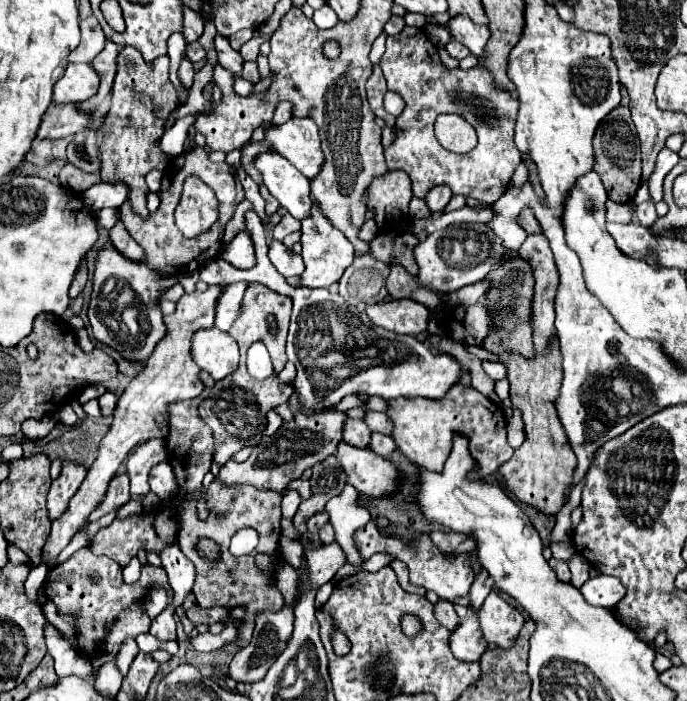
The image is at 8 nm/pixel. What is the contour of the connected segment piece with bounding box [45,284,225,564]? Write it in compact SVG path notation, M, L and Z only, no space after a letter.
M219 284L219 286L209 286L205 292L183 294L177 302L175 312L165 316L167 336L157 344L157 348L145 362L145 370L141 374L137 374L131 380L131 384L127 386L127 390L121 394L121 398L115 406L115 412L113 412L111 428L99 446L99 456L97 456L95 464L87 472L87 478L83 480L77 494L71 498L67 512L51 526L51 534L45 544L45 558L49 564L71 542L71 538L75 536L79 526L83 526L87 522L89 514L95 510L95 506L101 502L103 494L107 492L109 480L115 476L117 468L127 458L131 448L135 448L137 444L143 444L145 440L151 440L151 438L165 438L167 420L169 420L167 404L177 402L177 400L197 398L203 392L205 386L199 378L201 368L193 362L193 356L191 356L191 338L197 330L209 330L215 326L215 306L217 306L217 300L219 300L223 288L225 286Z

